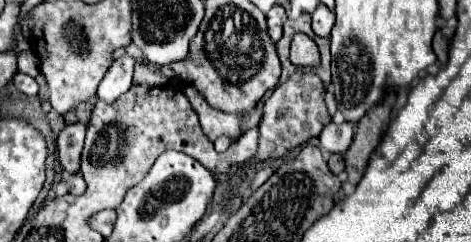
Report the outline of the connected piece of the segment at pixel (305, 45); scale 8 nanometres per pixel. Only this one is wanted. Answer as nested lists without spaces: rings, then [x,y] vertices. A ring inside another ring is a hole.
[[[297,33],[293,37],[293,42],[291,42],[291,62],[297,68],[319,68],[321,66],[319,48],[304,33]]]

